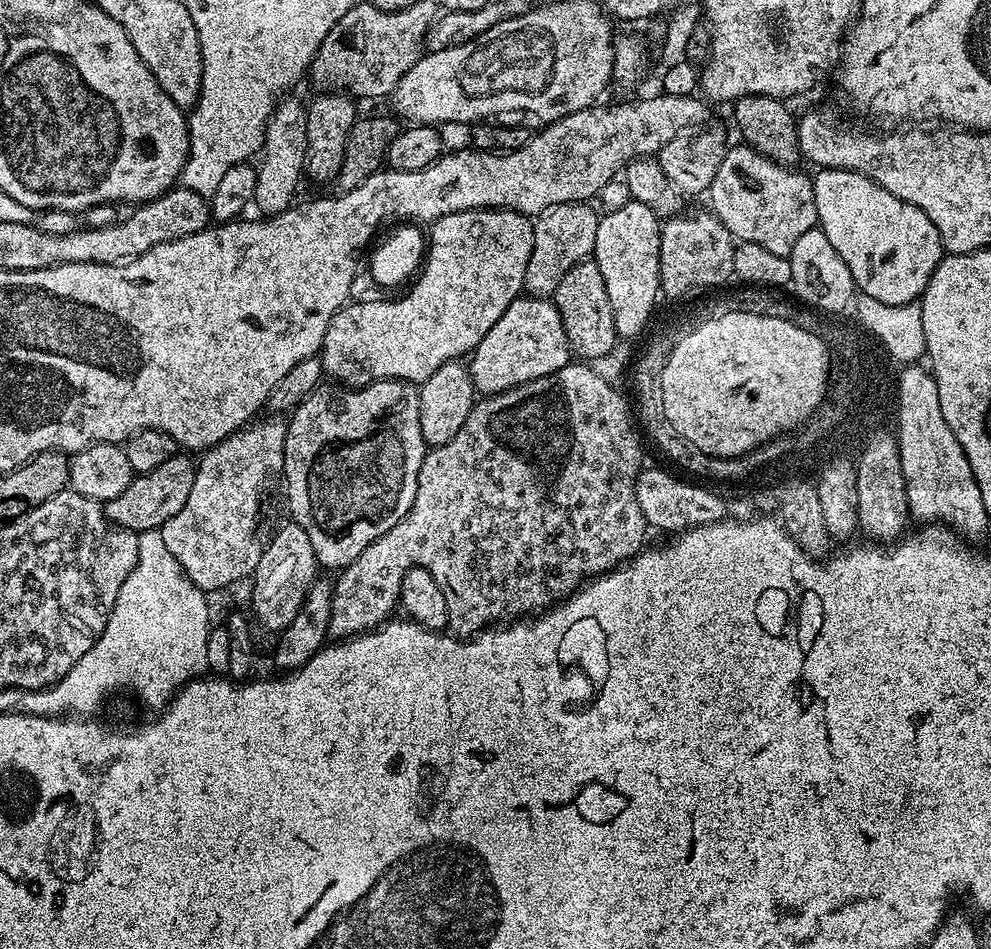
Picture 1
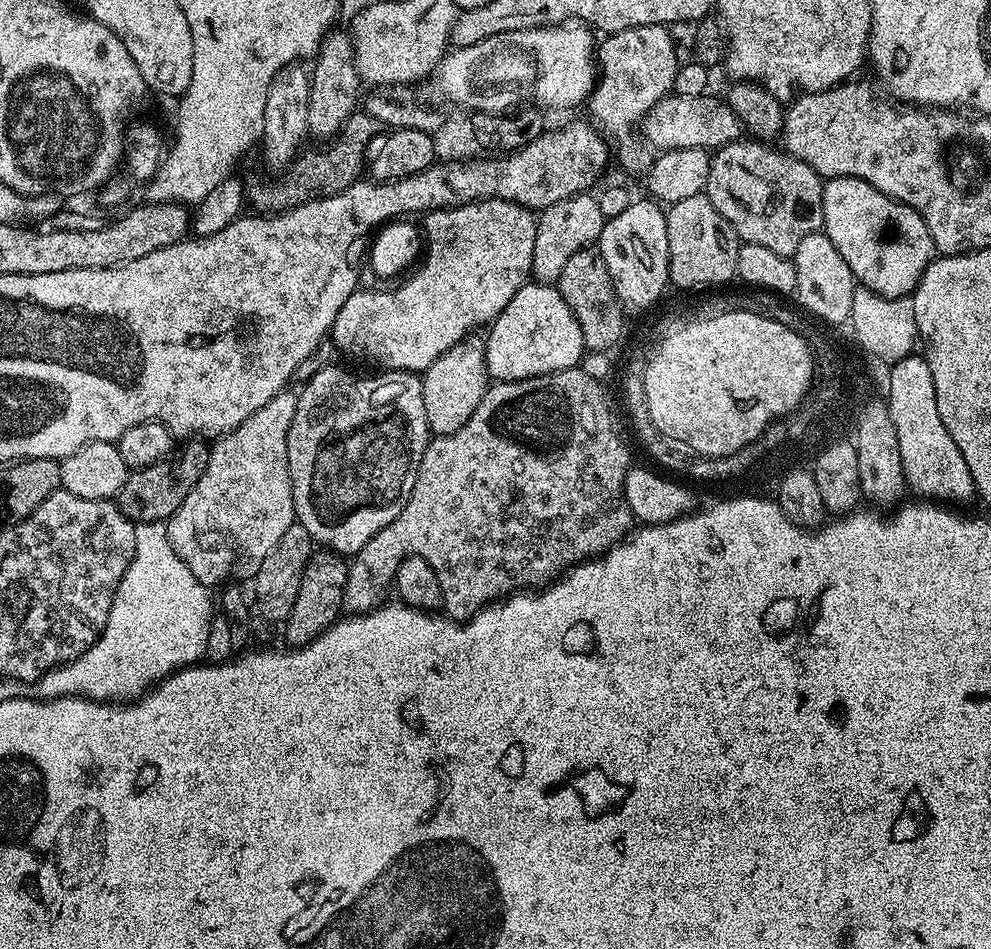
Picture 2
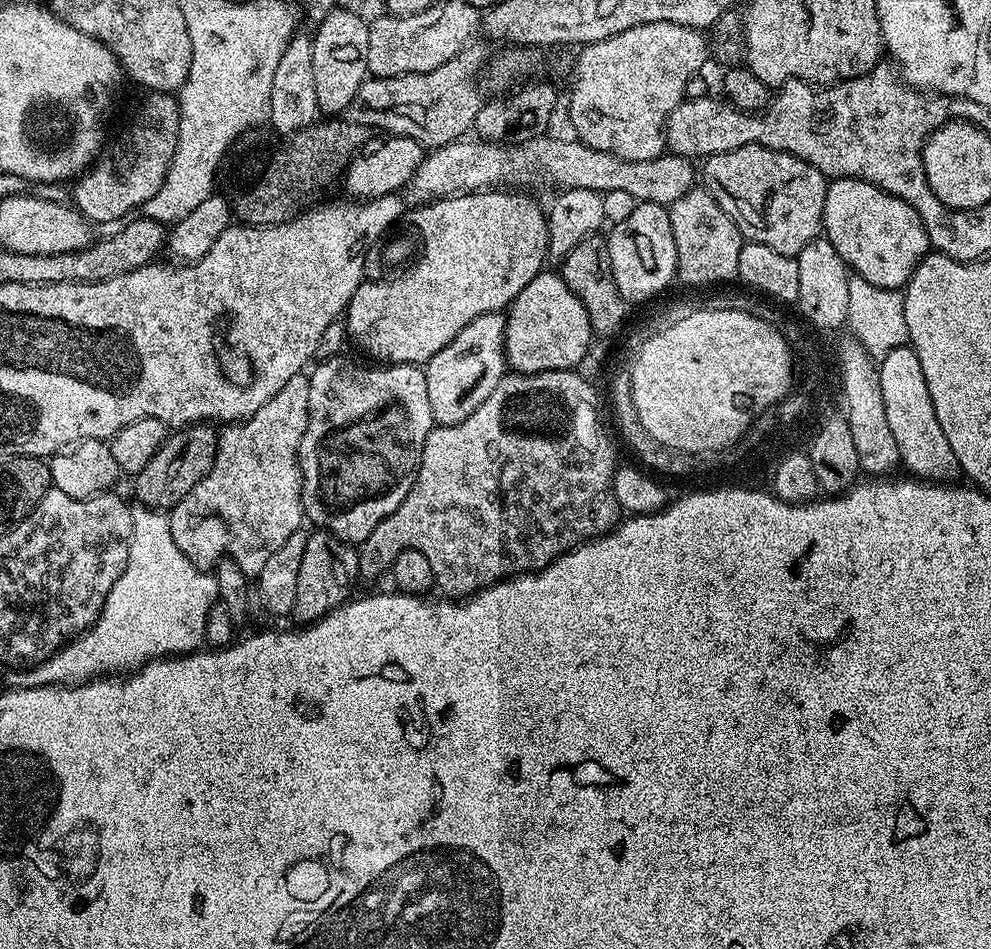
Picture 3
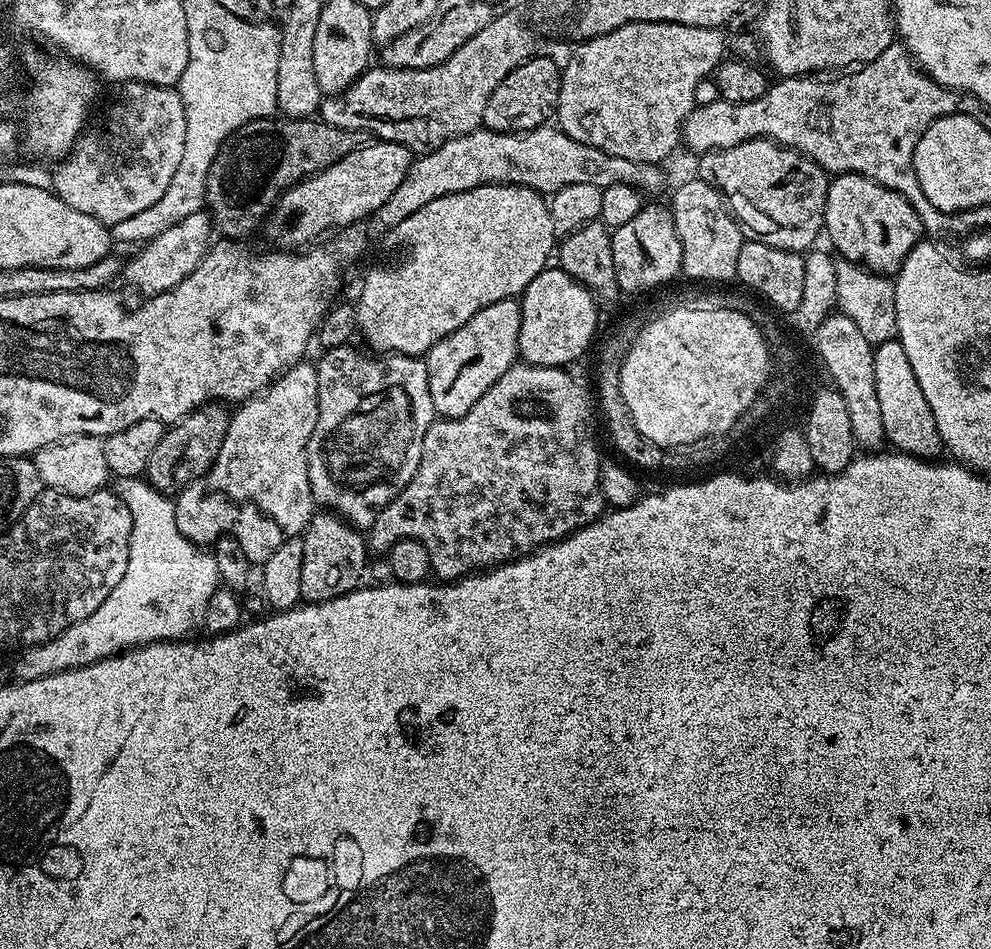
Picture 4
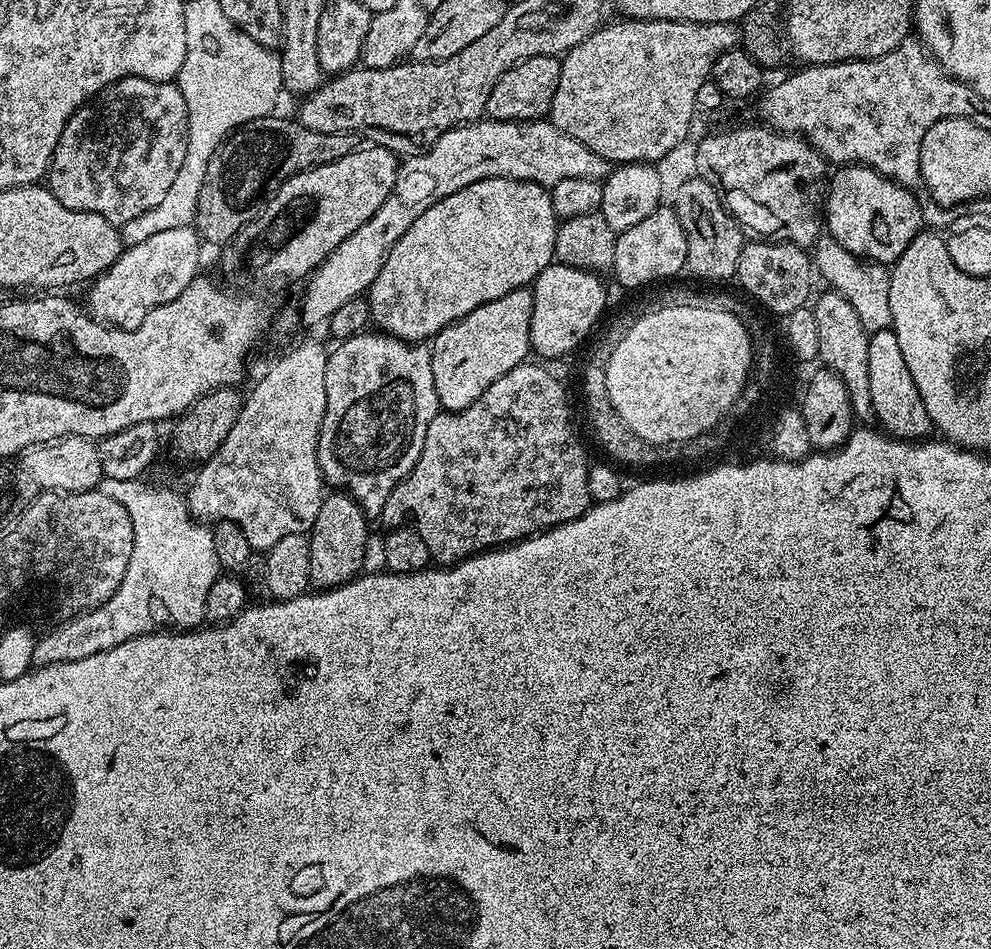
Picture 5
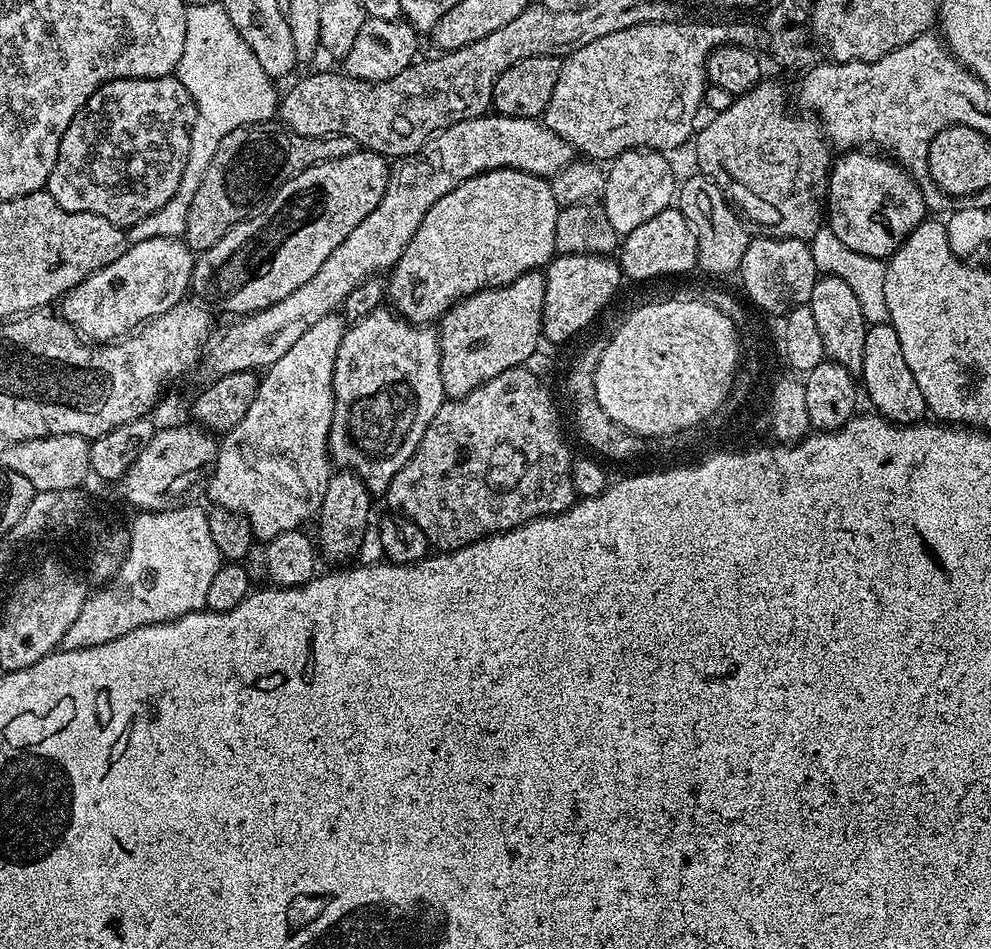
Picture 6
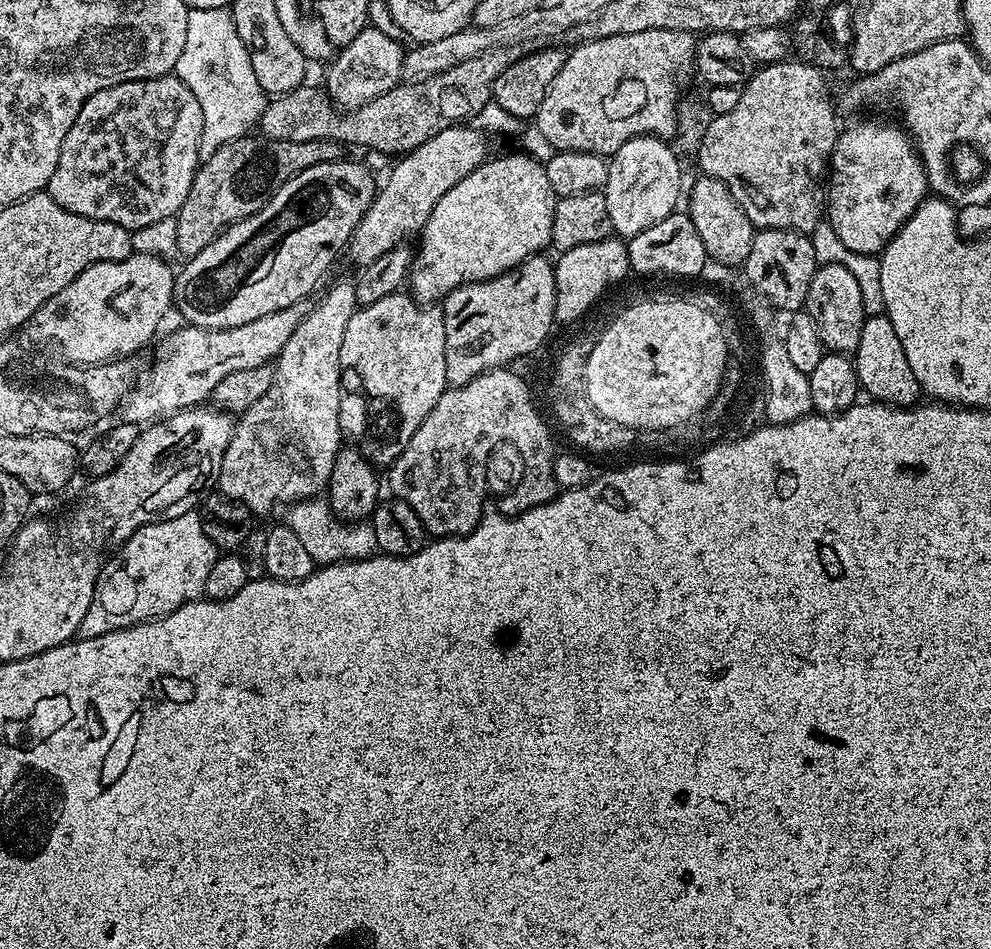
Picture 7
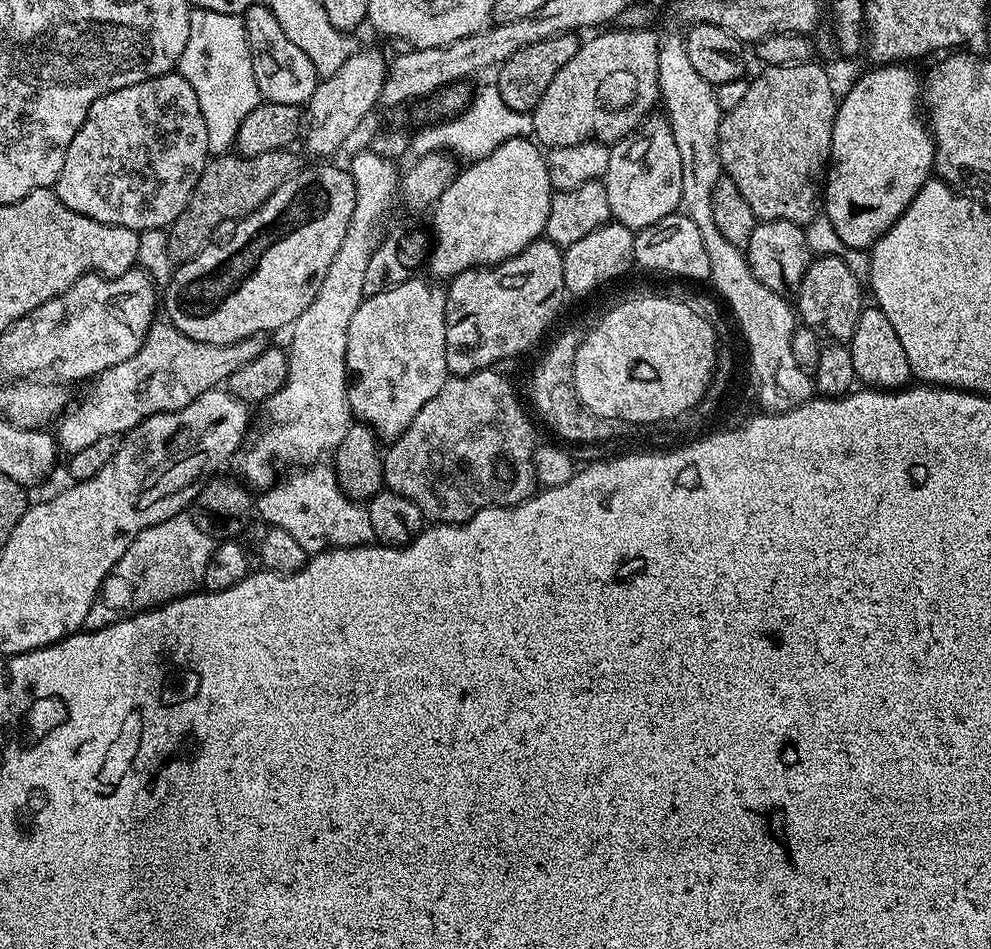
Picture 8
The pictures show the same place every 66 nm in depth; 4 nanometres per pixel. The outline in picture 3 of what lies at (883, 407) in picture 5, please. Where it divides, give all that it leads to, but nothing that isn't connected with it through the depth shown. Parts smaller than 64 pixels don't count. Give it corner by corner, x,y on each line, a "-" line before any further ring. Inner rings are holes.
911,346
895,348
883,356
878,364
882,382
882,402
886,402
886,418
898,442
900,464
908,467
913,477
925,482
952,482
960,472
958,458
942,434
938,414
934,414
934,402
930,402
930,389
926,387
926,374
922,374
922,362

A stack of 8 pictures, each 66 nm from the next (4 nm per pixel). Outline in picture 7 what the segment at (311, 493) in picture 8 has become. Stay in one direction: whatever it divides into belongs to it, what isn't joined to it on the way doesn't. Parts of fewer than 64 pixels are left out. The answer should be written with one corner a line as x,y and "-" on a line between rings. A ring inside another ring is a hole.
313,498
311,500
298,500
287,505
283,523
294,530
294,535
301,540
307,550
313,565
338,564
345,560
369,560
377,555
374,526
370,522
345,522
339,520
332,513
327,499

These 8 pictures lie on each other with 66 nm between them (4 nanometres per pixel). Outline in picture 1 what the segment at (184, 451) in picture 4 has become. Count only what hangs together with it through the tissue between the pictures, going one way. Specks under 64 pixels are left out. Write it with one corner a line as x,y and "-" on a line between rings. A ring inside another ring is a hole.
178,454
154,470
133,475
130,486
126,486
118,498
103,501
106,518
120,528
128,528
137,534
157,531
170,522
170,518
174,518
174,514
186,506
186,498
190,498
190,486
194,486
197,461
188,456
191,455

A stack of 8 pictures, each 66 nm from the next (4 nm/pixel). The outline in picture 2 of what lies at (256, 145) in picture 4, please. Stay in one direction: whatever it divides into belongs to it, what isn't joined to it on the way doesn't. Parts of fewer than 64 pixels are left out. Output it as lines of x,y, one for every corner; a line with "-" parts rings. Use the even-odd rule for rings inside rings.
363,110
353,112
351,118
341,126
331,140
323,146
316,146
320,148
305,147
296,159
277,175
280,176
277,180
264,180
261,184
252,185
249,183
246,188
247,203
253,204
256,207
253,209
257,213
275,214
290,210
294,206
302,206
311,200
342,194
342,190
346,190
361,179
360,171
363,168
365,171
366,157
381,132
382,125
378,118

